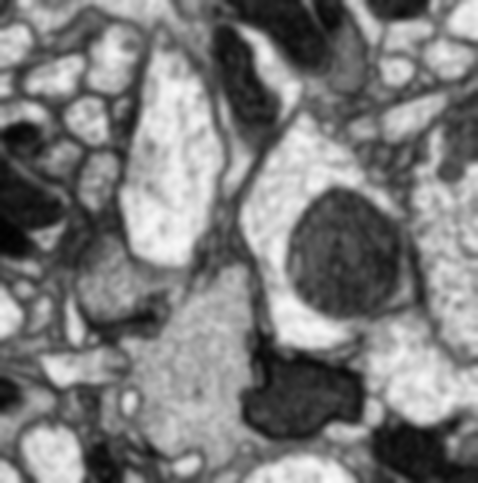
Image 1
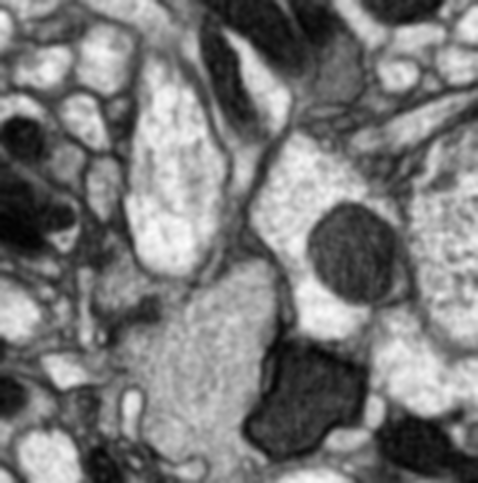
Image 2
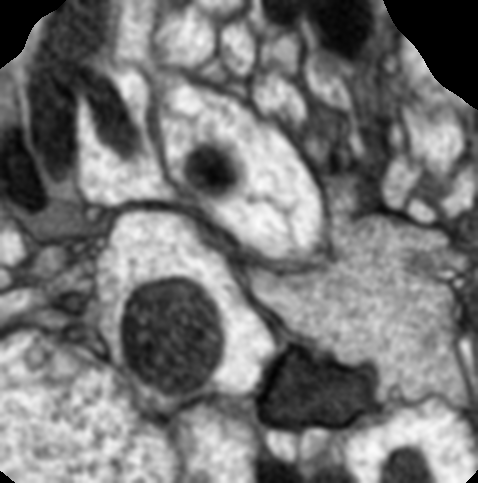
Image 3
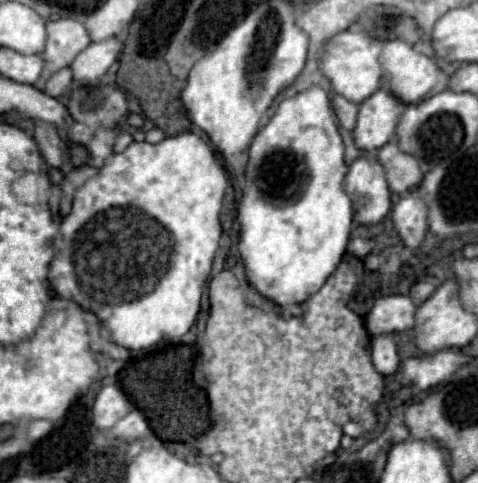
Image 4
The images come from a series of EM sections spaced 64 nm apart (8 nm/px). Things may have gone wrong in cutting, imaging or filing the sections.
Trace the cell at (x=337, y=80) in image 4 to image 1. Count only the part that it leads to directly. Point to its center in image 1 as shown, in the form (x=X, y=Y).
(x=112, y=53)

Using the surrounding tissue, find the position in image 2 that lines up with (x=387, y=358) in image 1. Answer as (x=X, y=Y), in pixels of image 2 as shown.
(x=386, y=351)

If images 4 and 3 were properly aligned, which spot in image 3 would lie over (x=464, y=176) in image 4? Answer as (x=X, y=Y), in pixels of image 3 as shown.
(x=324, y=9)

